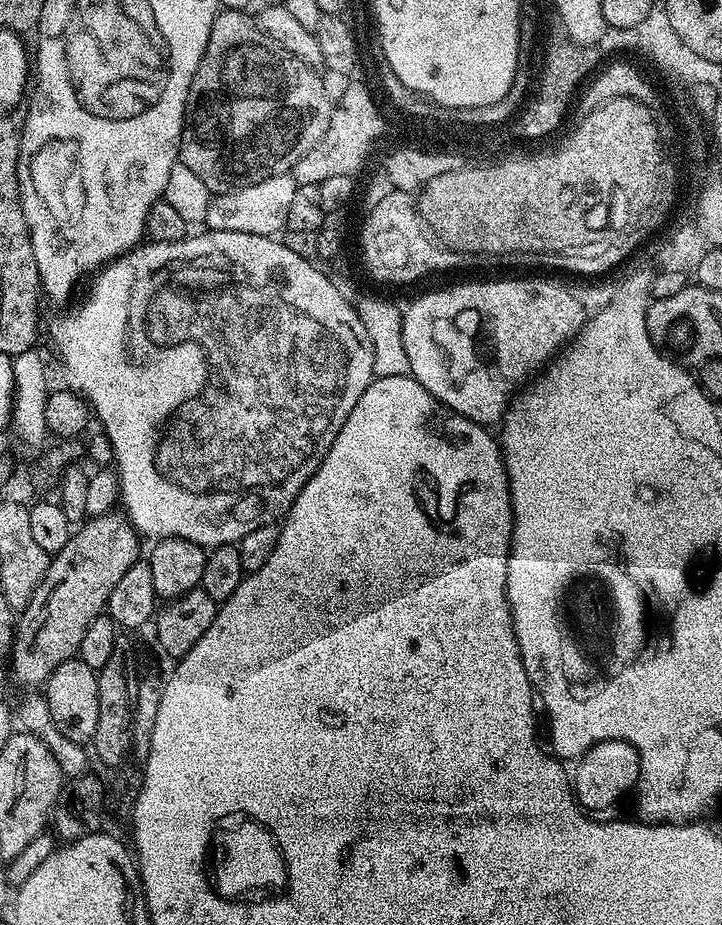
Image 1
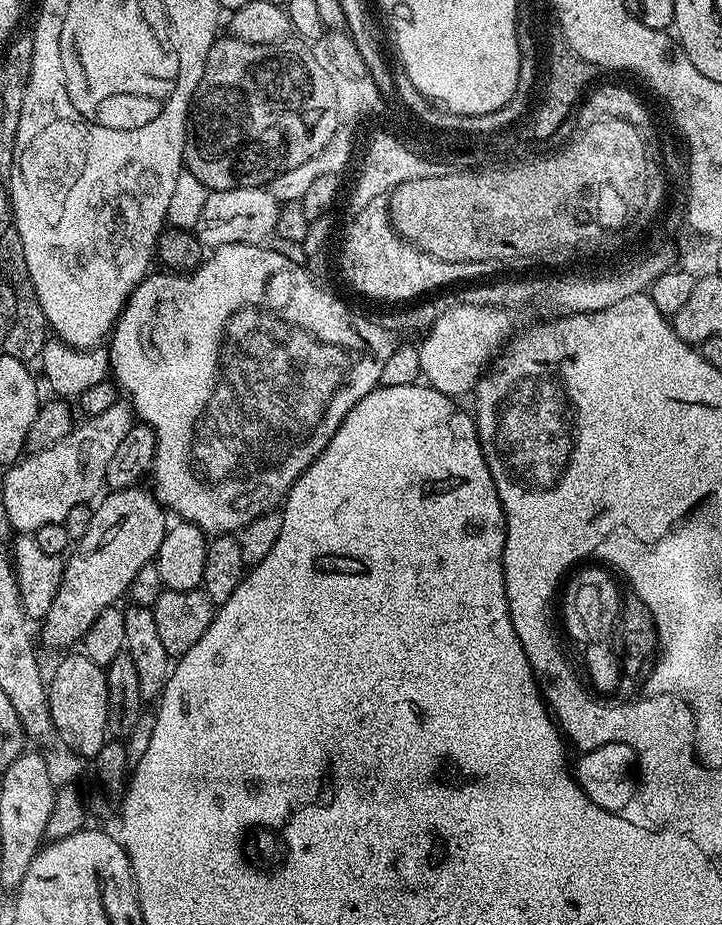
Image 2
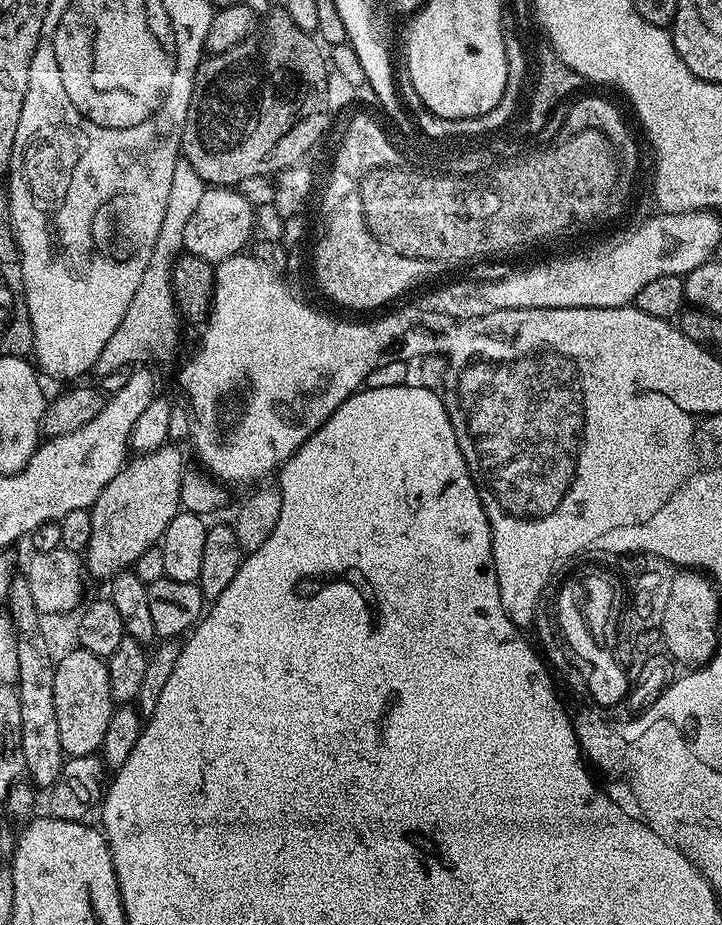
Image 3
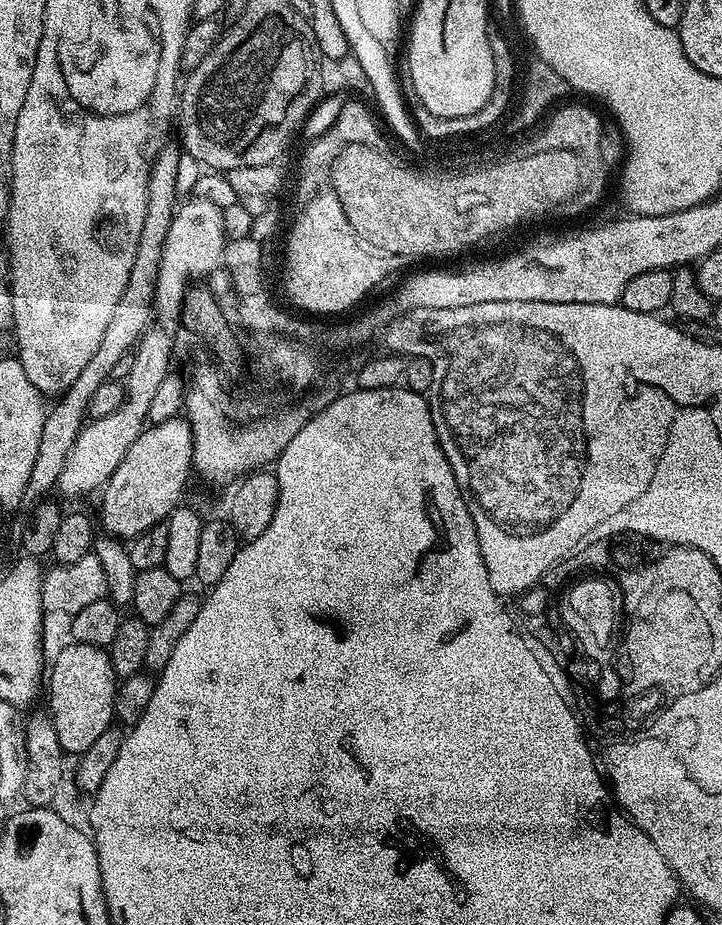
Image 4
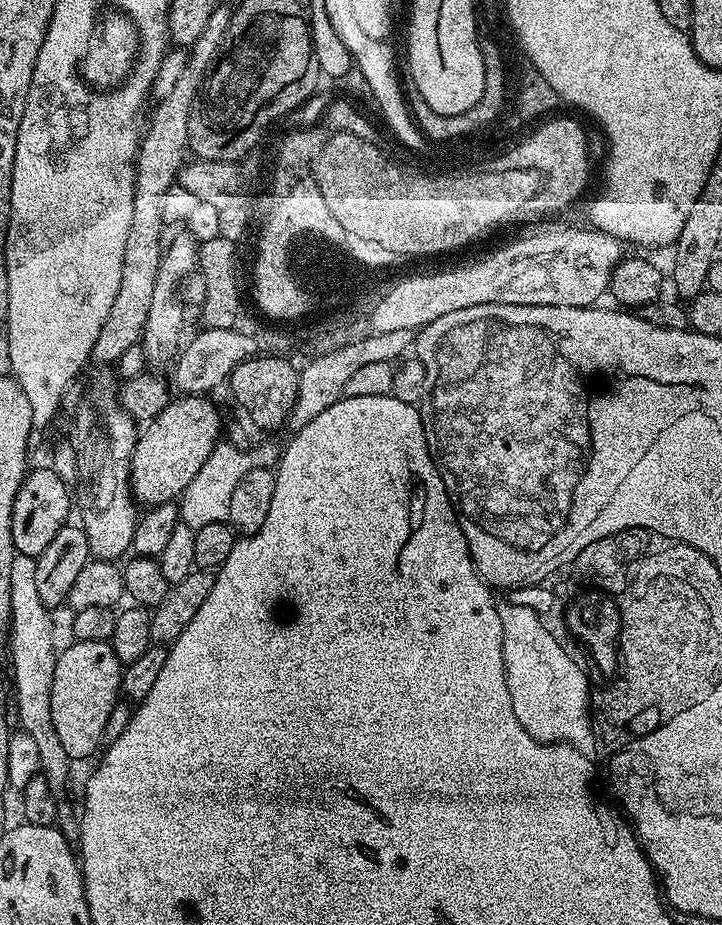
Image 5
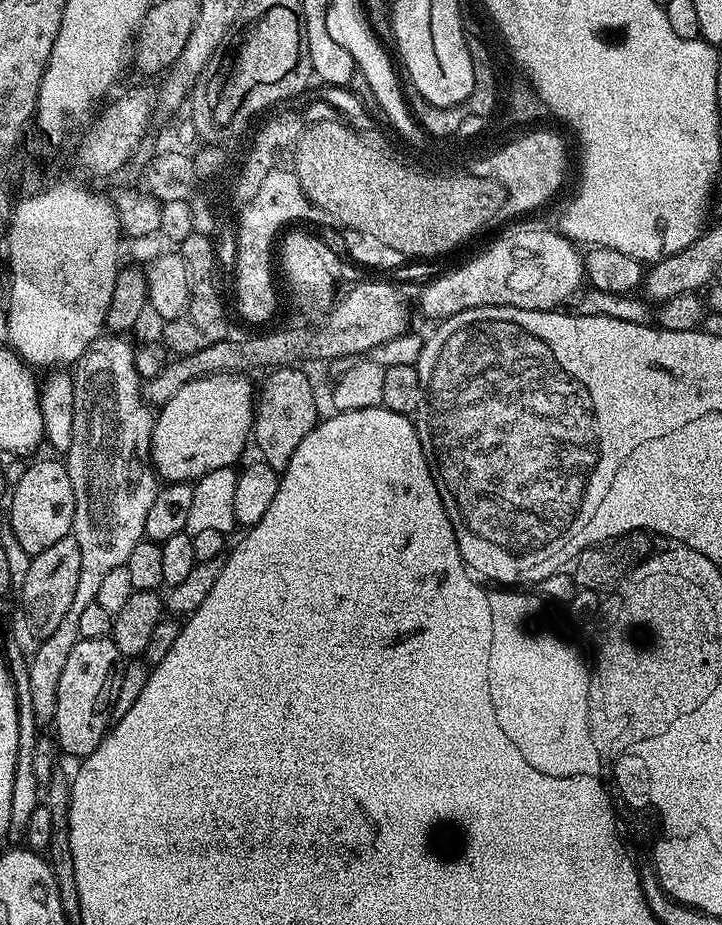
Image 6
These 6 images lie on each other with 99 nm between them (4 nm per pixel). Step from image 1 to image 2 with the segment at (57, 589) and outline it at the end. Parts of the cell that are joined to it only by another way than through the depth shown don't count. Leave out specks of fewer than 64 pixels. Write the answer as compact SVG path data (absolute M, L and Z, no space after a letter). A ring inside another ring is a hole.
M140 487L109 491L109 496L94 508L86 534L82 534L67 557L64 575L60 577L60 589L46 617L48 629L44 636L50 643L72 644L75 640L77 643L100 611L115 605L116 599L131 589L138 570L155 561L166 531L166 512L153 495L151 497L146 489Z

